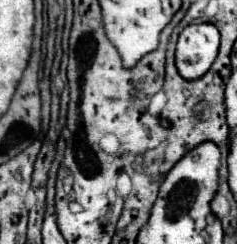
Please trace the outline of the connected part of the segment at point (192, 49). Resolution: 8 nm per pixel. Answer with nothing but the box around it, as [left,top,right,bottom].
[177,22,219,80]

